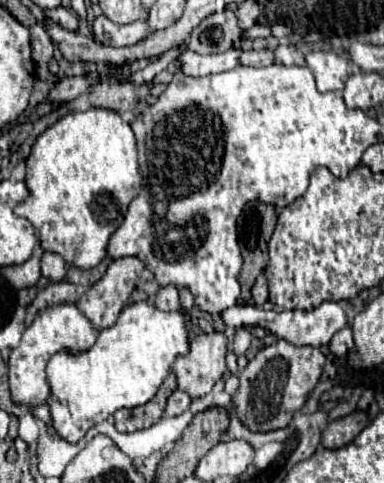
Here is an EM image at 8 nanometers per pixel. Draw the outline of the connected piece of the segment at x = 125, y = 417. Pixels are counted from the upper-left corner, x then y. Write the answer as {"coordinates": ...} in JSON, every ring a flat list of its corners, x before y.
{"coordinates":[[170,373,164,379,164,383,158,389,158,393,146,405,140,405,140,407,134,407,134,409,118,409,114,413,116,429,118,431,138,431,138,429,146,429,146,427,154,425,162,417,166,397,174,389,176,389,176,379,174,379,174,373]]}

